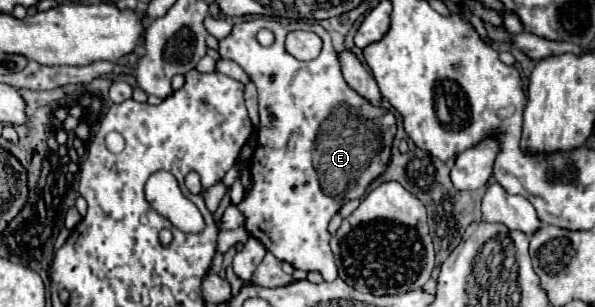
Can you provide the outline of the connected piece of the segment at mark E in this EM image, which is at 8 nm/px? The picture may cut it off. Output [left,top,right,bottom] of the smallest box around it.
[218,18,396,282]

